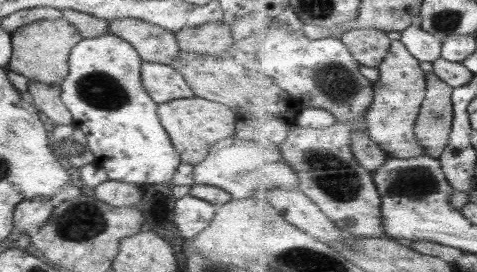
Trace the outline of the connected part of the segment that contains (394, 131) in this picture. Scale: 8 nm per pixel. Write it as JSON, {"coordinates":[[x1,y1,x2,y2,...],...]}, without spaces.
{"coordinates":[[401,40,394,41,386,61,378,68,381,76,374,82,375,103,367,112,364,133,393,157,423,157,426,149,418,139,415,127,427,99,429,73,421,69,421,60]]}

